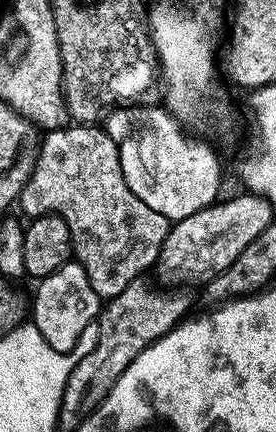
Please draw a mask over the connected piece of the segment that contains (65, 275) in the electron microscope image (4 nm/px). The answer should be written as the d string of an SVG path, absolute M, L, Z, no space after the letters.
M76 261L64 263L59 269L55 269L55 273L40 280L36 286L33 303L31 299L32 326L37 327L39 333L43 333L47 345L51 345L51 349L55 349L59 355L76 352L81 334L96 324L103 310L103 301L97 296L95 289L91 289L91 281L85 268Z

